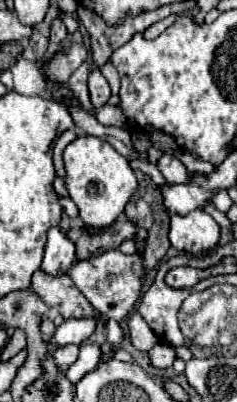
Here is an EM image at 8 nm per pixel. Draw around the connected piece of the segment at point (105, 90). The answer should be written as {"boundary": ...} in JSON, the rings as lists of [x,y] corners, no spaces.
{"boundary":[[[99,69],[91,71],[91,75],[89,75],[89,95],[91,95],[91,103],[95,107],[107,105],[107,101],[111,97],[109,83],[107,83],[107,79],[103,77],[103,73]]]}

